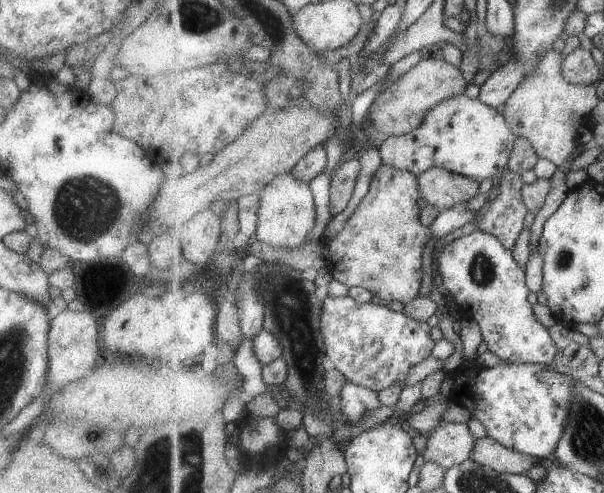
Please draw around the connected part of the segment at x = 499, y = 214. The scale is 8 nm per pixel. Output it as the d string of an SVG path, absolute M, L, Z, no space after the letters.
M509 169L502 177L496 198L482 207L472 221L476 229L497 235L511 250L516 247L530 213L523 196L525 185L523 175Z

